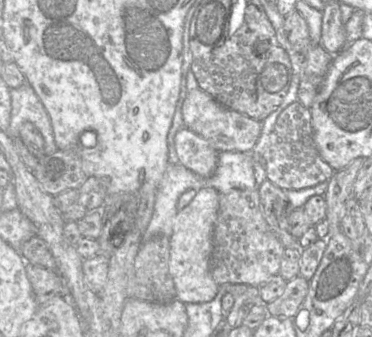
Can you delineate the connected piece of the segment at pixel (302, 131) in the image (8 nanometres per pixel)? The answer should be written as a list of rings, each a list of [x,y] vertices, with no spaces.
[[[299,101],[291,103],[278,116],[264,154],[264,167],[267,179],[281,189],[301,190],[310,188],[324,181],[329,181],[333,176],[334,170],[322,159],[314,142],[310,109],[304,107]]]

